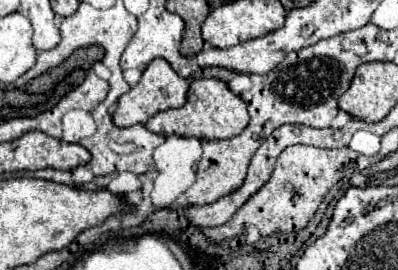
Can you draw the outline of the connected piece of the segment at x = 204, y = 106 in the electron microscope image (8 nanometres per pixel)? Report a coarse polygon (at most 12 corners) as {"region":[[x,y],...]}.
{"region":[[192,80],[186,104],[154,114],[162,136],[226,140],[248,110],[226,82]]}

